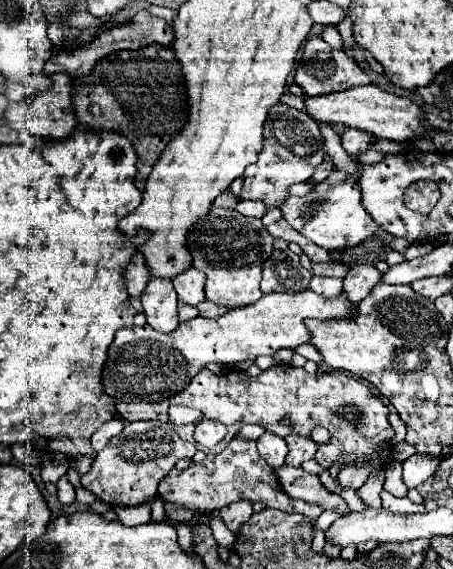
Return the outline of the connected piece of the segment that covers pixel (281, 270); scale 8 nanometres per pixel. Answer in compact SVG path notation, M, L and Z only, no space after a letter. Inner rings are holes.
M273 250L263 264L261 292L293 294L297 290L307 290L311 276L313 274L299 264L297 254L293 254L291 250Z

